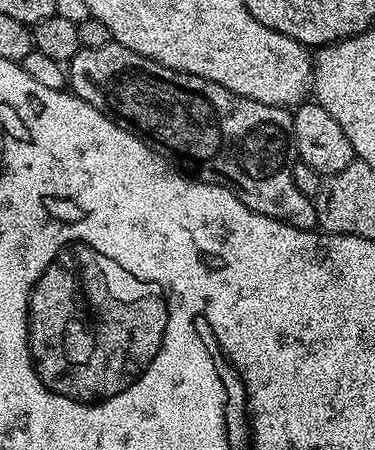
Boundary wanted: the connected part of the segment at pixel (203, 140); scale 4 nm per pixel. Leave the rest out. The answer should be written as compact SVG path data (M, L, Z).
M116 42L77 51L67 62L67 88L83 102L109 116L111 122L135 134L152 152L159 153L192 179L231 190L243 206L267 214L267 218L275 218L304 232L317 228L313 200L299 194L299 186L295 186L293 112L289 108L255 102L207 78L192 76L190 72L172 72L151 57L135 54L135 50L127 50L127 46Z

